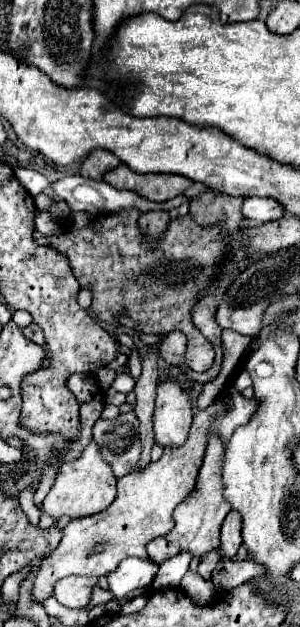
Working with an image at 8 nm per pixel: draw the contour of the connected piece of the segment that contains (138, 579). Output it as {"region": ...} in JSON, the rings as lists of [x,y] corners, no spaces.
{"region":[[[125,559],[113,573],[107,575],[109,593],[113,595],[113,599],[127,599],[135,589],[149,587],[157,569],[159,565],[151,559]]]}

